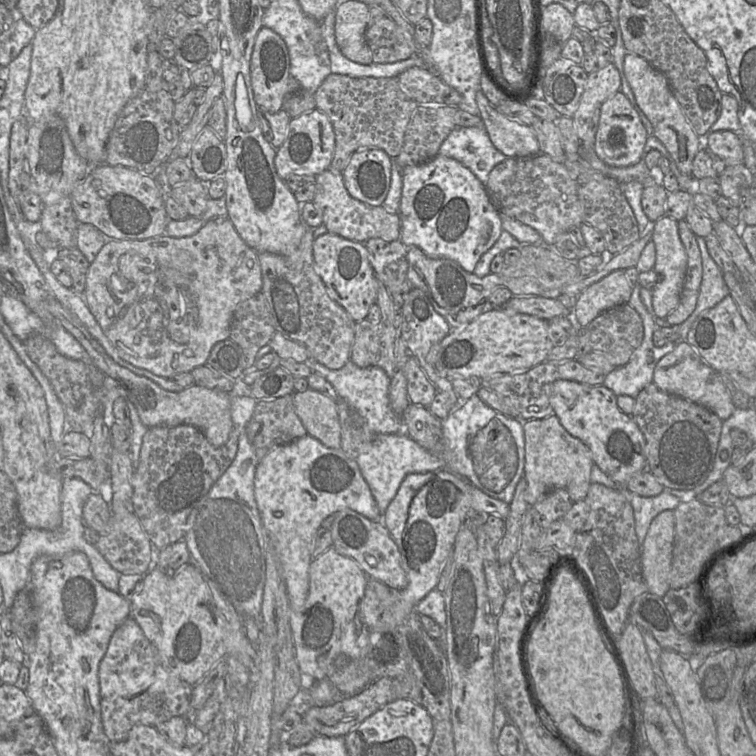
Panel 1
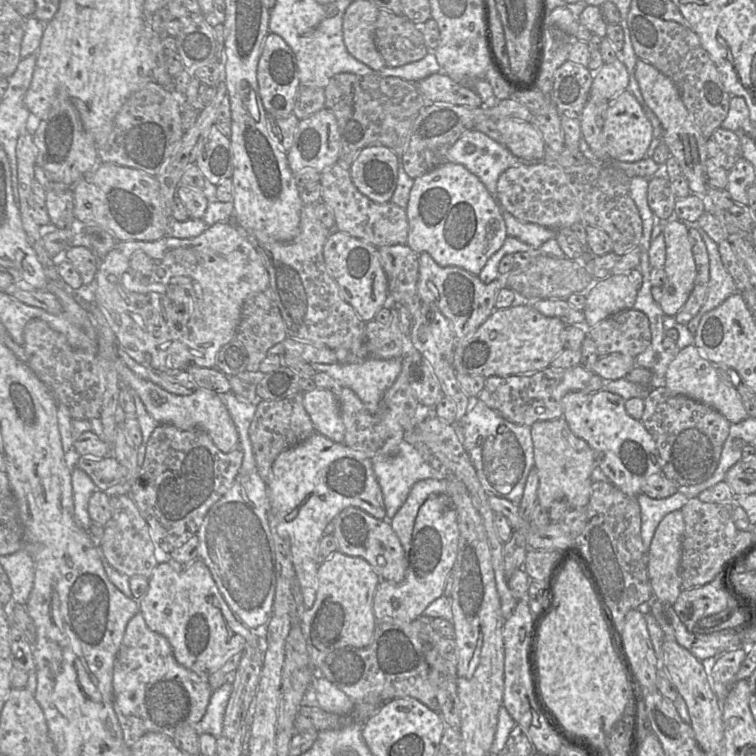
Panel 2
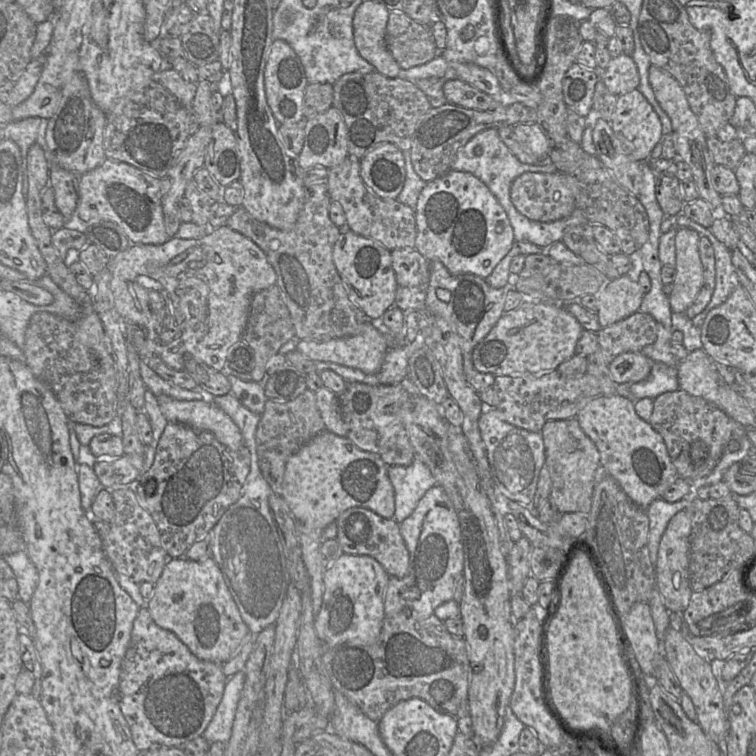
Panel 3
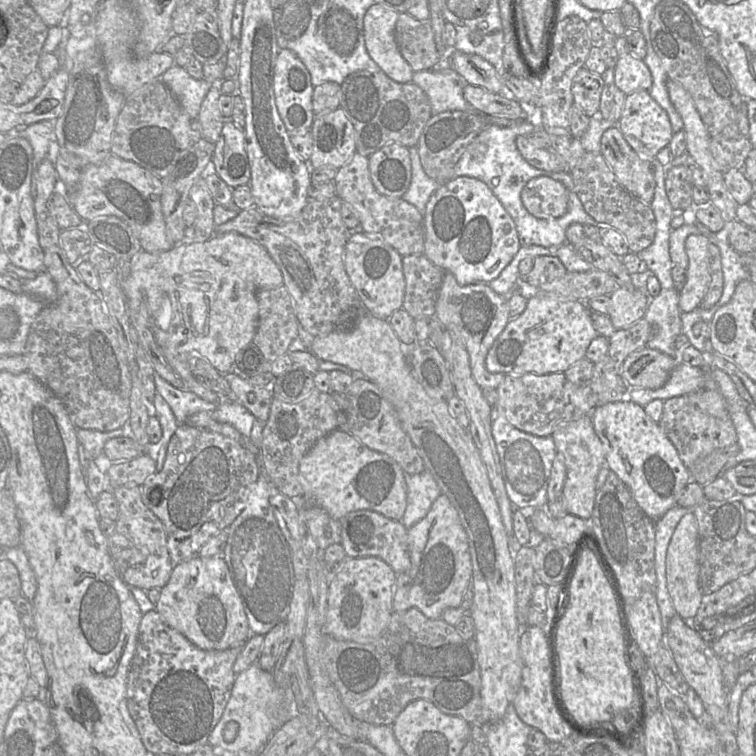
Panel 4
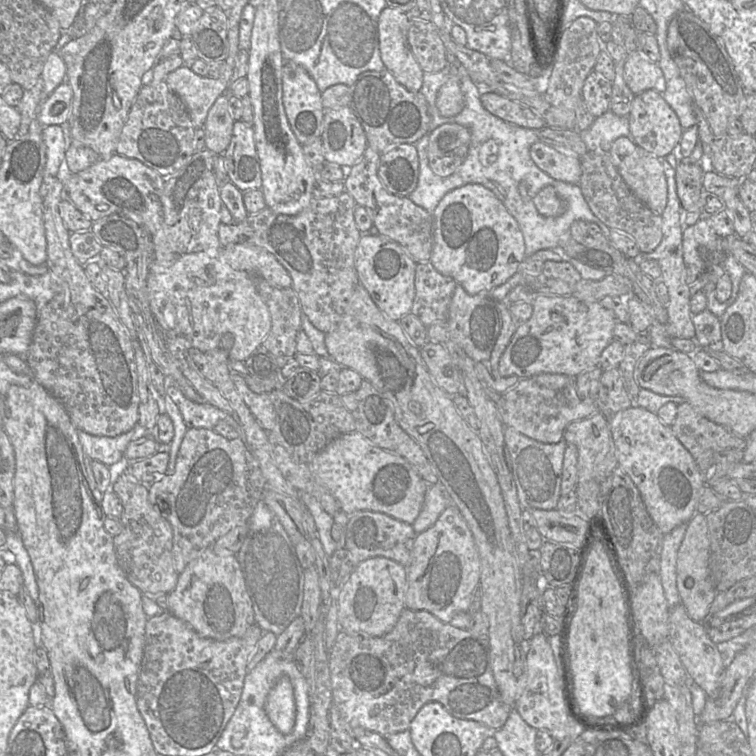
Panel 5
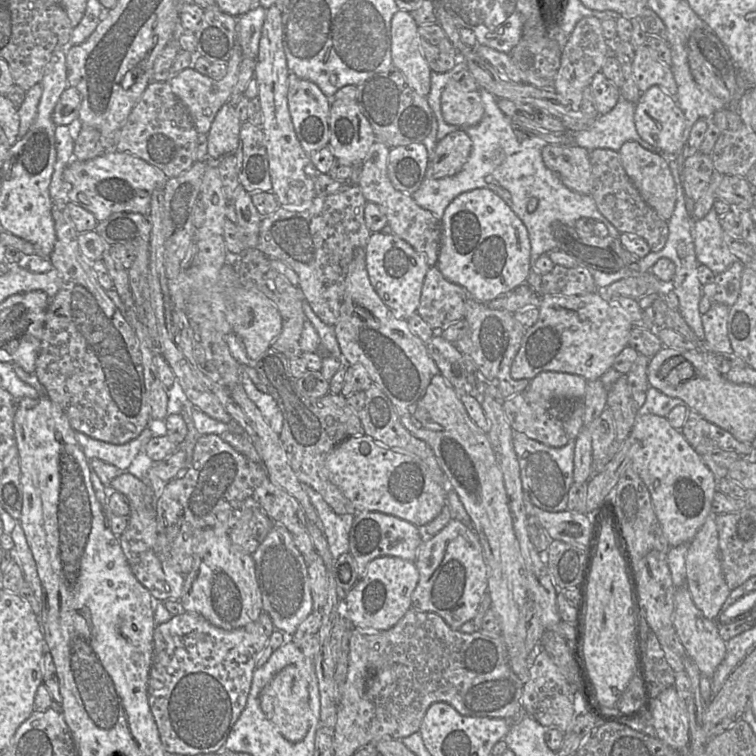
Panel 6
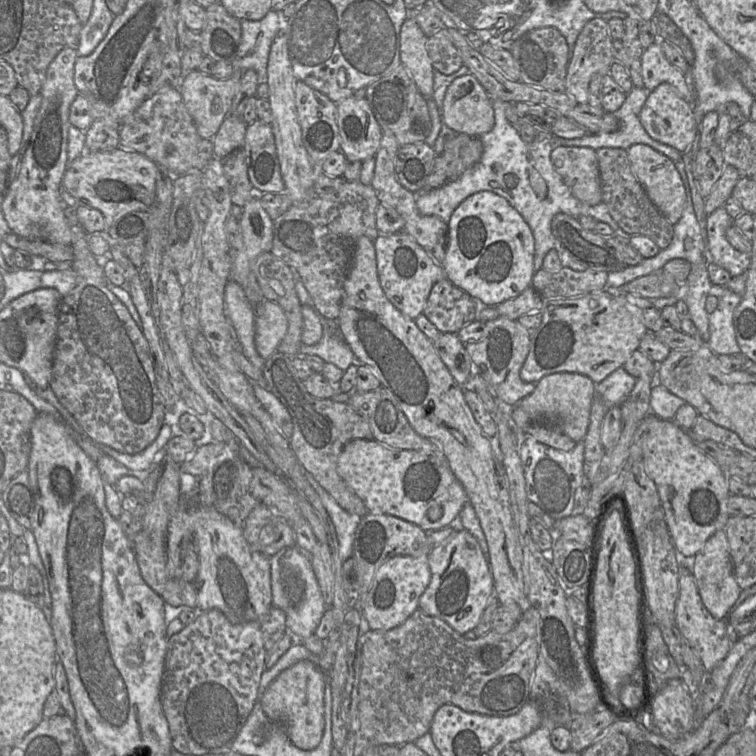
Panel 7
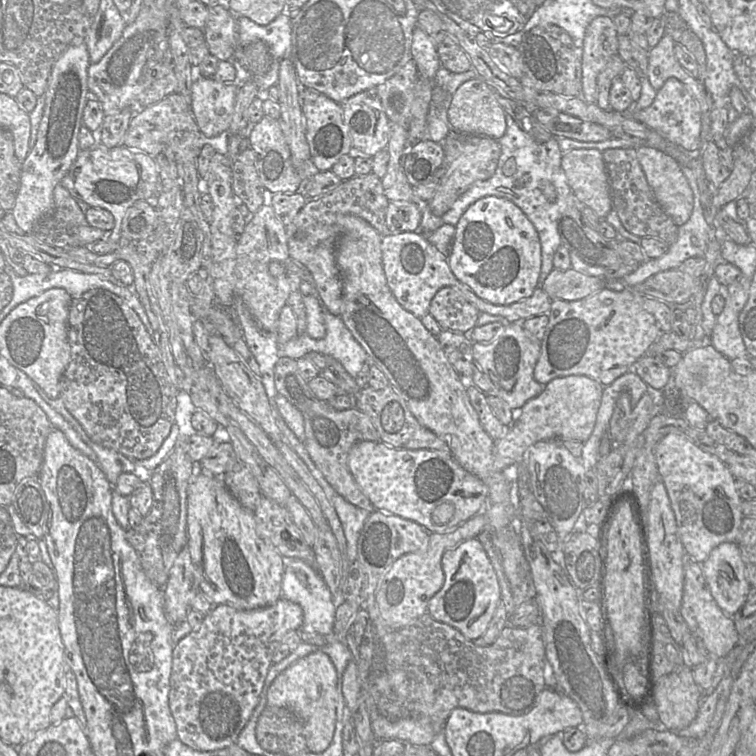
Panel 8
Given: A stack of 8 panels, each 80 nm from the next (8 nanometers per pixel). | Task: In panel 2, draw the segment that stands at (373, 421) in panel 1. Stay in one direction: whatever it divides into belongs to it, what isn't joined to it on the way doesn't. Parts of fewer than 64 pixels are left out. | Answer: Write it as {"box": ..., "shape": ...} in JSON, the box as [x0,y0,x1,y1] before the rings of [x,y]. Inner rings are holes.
{"box":[310,357,402,413],"shape":[[[402,357],[392,359],[366,358],[352,363],[310,363],[316,372],[324,372],[343,388],[353,390],[372,413],[379,409],[385,392],[402,370]]]}

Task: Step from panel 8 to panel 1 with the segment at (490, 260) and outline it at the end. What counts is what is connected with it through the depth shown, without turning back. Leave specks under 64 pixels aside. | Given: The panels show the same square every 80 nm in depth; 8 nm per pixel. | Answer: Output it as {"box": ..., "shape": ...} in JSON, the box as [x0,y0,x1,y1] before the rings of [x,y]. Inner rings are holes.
{"box":[400,154,503,273],"shape":[[[440,154],[426,163],[403,169],[402,180],[400,241],[406,246],[420,248],[430,258],[453,260],[465,271],[474,273],[482,255],[496,243],[503,231],[501,215],[492,204],[484,184],[462,163]]]}

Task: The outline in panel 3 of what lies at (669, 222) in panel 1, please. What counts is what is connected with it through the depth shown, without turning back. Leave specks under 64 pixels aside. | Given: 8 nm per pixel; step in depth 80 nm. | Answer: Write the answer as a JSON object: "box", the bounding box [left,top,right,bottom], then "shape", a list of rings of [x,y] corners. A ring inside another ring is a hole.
{"box":[668,228,703,313],"shape":[[[678,228],[675,236],[675,277],[668,295],[673,313],[685,313],[695,300],[702,282],[703,266],[699,255],[699,240],[703,236],[687,228]]]}

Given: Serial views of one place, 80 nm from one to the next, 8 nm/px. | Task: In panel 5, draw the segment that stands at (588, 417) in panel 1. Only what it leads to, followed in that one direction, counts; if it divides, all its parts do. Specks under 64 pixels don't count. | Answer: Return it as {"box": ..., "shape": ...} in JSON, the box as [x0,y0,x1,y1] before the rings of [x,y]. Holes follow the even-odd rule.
{"box":[609,406,705,535],"shape":[[[631,406],[609,419],[611,436],[618,466],[629,475],[638,488],[647,512],[663,535],[687,524],[696,512],[700,491],[705,485],[695,459],[677,439],[671,427],[645,408]]]}

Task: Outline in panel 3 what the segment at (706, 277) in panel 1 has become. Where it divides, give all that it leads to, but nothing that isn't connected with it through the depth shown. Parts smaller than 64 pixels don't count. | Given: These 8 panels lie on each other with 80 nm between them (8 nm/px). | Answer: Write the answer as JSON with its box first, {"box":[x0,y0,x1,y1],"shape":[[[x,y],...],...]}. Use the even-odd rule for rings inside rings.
{"box":[677,216,739,327],"shape":[[[686,216],[677,217],[677,224],[680,227],[690,228],[706,237],[713,246],[715,256],[716,282],[712,298],[706,308],[692,318],[692,323],[696,327],[700,327],[707,314],[714,308],[723,304],[731,293],[739,286],[739,278],[732,264],[732,252],[722,242],[720,242],[708,228],[692,221]]]}

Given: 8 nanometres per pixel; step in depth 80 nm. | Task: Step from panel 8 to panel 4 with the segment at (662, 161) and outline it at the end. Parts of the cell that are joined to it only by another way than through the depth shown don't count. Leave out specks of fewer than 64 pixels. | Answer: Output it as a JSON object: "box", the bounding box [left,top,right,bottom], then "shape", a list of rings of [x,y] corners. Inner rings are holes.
{"box":[601,126,656,205],"shape":[[[617,126],[611,127],[603,133],[601,154],[614,173],[618,183],[645,205],[650,205],[656,187],[651,161],[643,159],[631,148]]]}

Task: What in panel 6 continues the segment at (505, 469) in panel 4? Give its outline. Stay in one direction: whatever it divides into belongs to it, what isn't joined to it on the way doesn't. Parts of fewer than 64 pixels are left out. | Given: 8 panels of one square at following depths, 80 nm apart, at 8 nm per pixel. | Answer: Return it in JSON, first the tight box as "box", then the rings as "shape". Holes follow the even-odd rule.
{"box":[513,431,574,512],"shape":[[[514,431],[513,446],[519,461],[525,501],[549,512],[567,510],[568,493],[574,483],[574,441],[570,440],[563,447],[551,447]]]}

